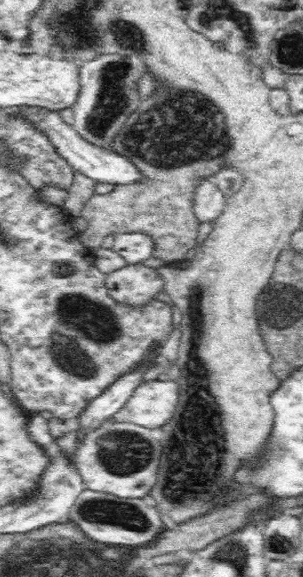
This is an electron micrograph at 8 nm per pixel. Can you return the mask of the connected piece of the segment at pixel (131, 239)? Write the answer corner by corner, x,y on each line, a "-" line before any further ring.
143,233
113,234
111,250
123,256
129,264
144,262
155,252
155,240

